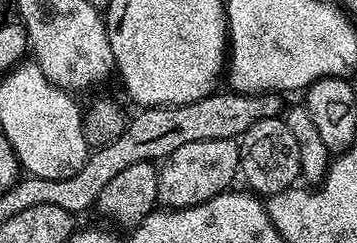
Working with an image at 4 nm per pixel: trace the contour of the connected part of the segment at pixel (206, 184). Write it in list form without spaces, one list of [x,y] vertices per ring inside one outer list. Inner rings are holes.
[[[232,138],[196,140],[196,144],[176,148],[158,171],[159,203],[171,210],[179,210],[204,204],[204,200],[212,200],[212,196],[227,193],[235,185],[234,177],[237,179],[240,174],[238,148],[239,143]]]

